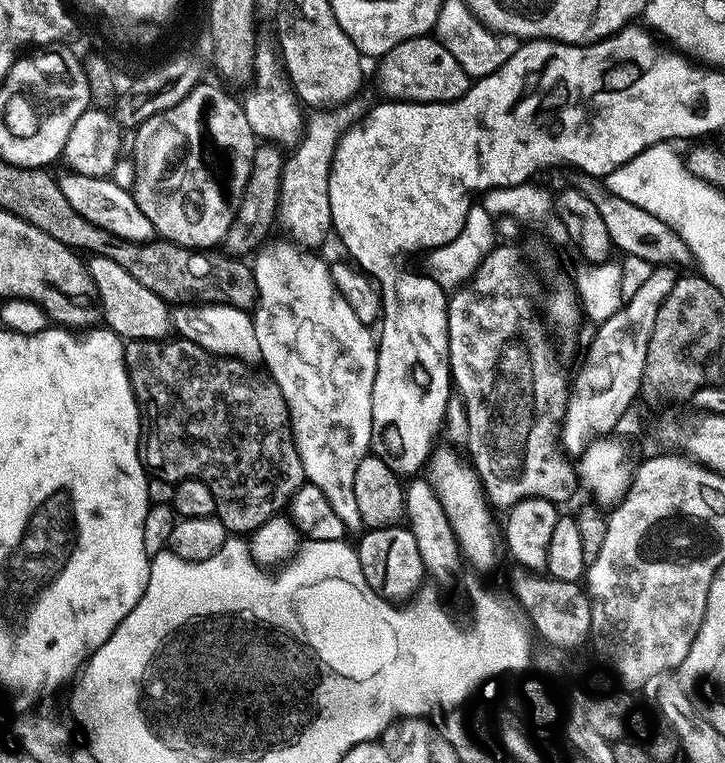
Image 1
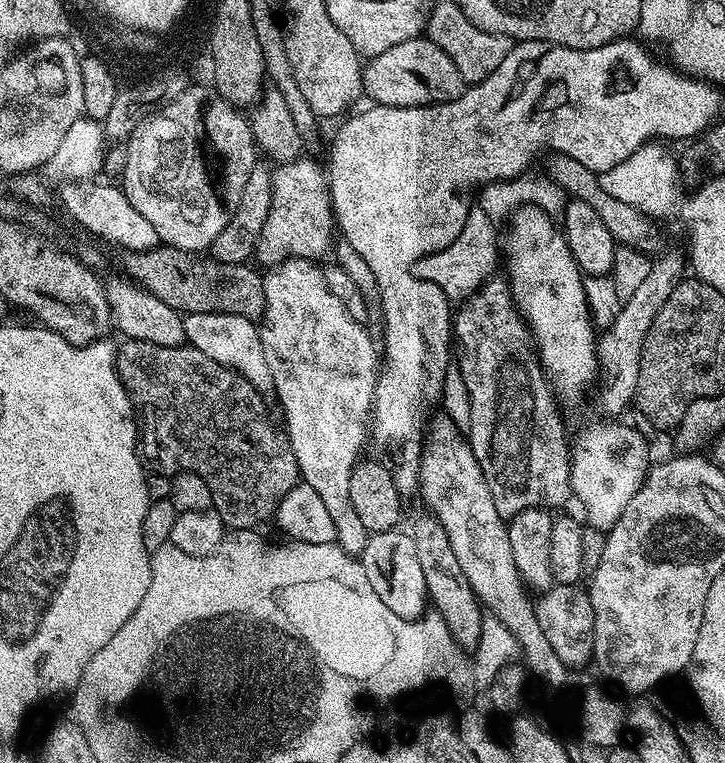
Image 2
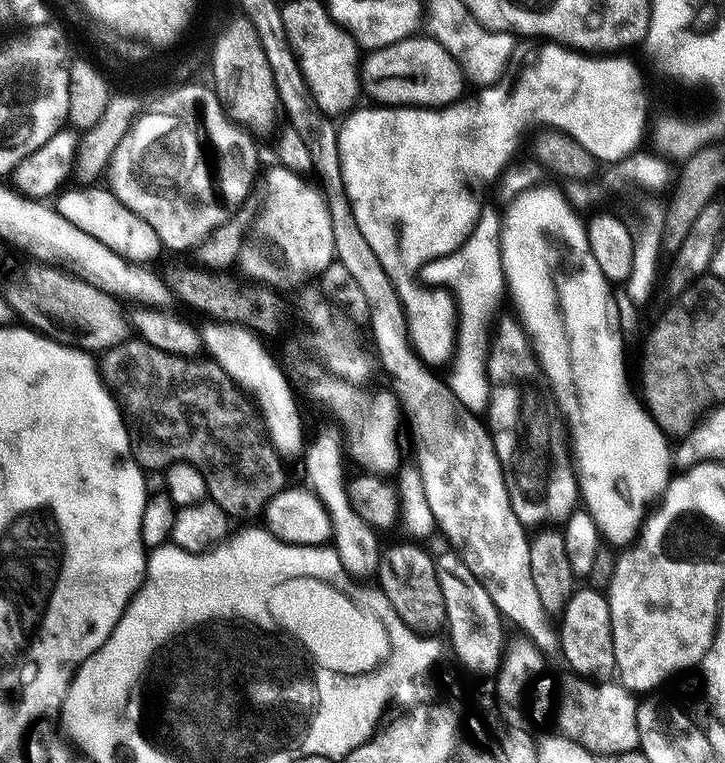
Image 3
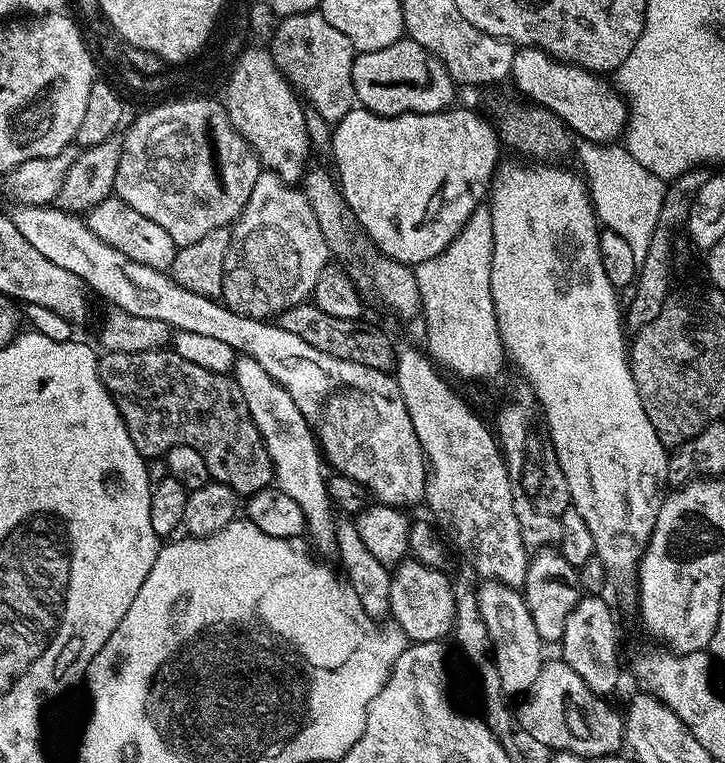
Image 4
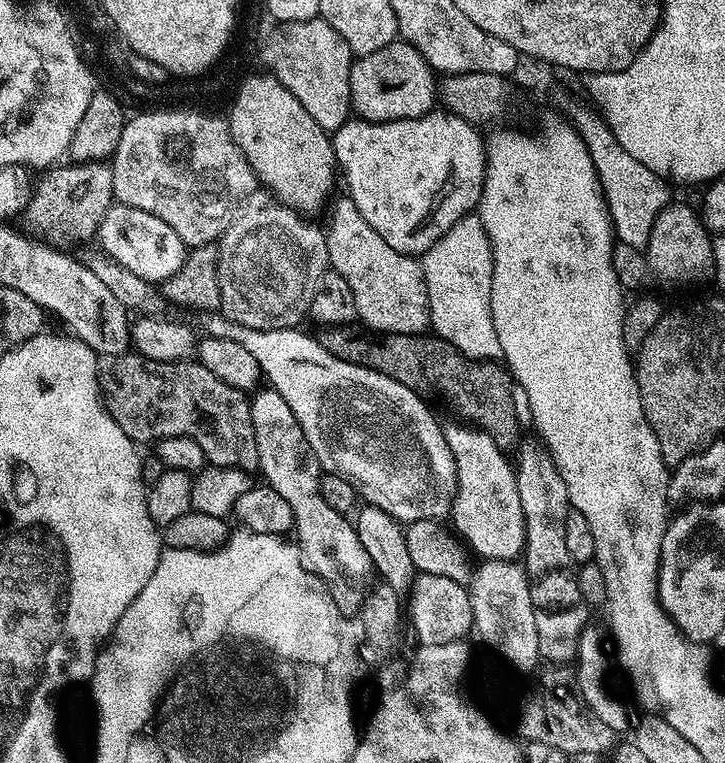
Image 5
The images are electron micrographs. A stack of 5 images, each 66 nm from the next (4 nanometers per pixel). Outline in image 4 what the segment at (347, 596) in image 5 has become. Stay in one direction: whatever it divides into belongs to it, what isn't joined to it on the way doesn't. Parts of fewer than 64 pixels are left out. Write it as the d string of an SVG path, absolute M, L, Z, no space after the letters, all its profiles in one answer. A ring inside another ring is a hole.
M241 355L234 364L234 378L242 390L242 398L250 406L250 414L258 426L260 436L264 440L266 450L270 454L270 462L274 469L274 484L298 506L302 506L304 527L307 539L312 539L311 547L317 553L337 551L336 523L334 503L328 497L328 482L326 479L325 461L322 459L320 446L311 426L302 418L302 410L294 406L294 398L286 394L286 390L266 372L254 358Z

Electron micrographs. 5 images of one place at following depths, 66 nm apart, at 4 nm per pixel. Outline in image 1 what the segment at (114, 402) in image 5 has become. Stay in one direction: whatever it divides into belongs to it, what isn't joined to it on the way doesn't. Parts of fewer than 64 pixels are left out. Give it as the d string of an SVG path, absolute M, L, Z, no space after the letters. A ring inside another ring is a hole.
M179 338L129 340L124 346L124 369L128 372L132 393L137 406L140 407L142 459L145 469L153 477L160 477L172 485L177 485L182 480L204 481L214 496L216 519L220 520L222 526L232 534L251 534L271 516L283 513L291 505L294 493L306 483L302 470L302 458L296 449L296 438L292 434L292 425L288 417L288 403L286 398L282 398L282 390L273 382L267 371L251 372L248 368L251 367L243 360L235 360L232 356L215 356L213 352L206 351L202 346Z

